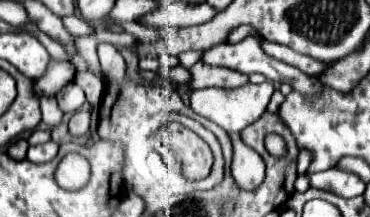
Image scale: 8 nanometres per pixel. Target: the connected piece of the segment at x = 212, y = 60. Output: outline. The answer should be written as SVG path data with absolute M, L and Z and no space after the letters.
M248 36L248 38L244 38L244 42L238 42L238 44L230 44L230 42L226 42L226 44L218 44L216 48L210 48L208 52L204 52L202 62L206 62L206 64L214 64L214 66L234 68L234 70L240 70L240 72L244 72L244 74L248 74L248 76L254 73L262 74L274 83L292 82L294 90L300 92L300 94L304 94L304 96L312 96L312 94L320 92L322 86L324 86L322 82L318 82L318 80L314 80L314 78L302 74L302 72L296 70L294 66L288 66L288 64L278 62L278 60L270 58L268 54L264 54L264 50L262 50L262 42L260 42L258 36Z

